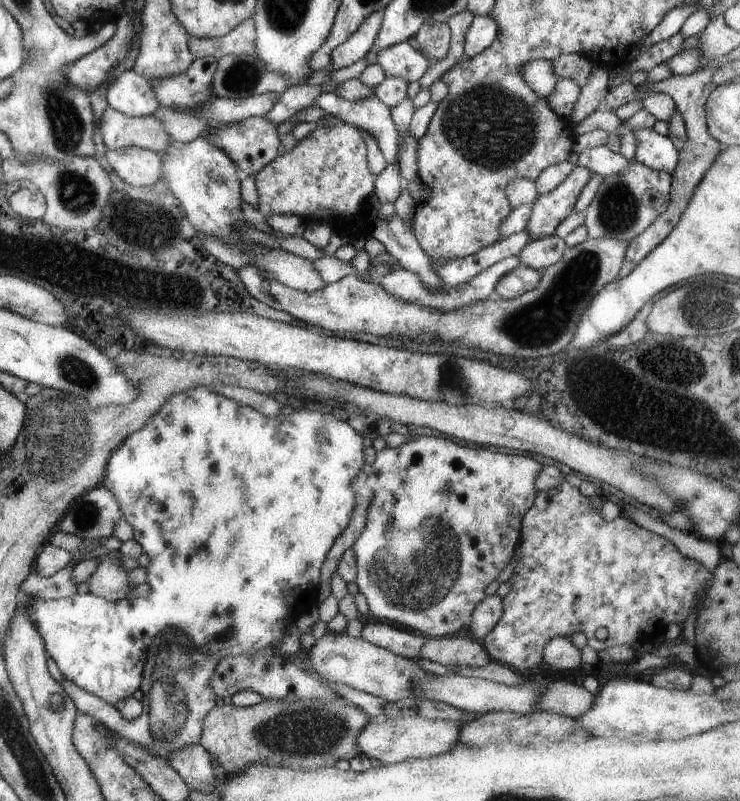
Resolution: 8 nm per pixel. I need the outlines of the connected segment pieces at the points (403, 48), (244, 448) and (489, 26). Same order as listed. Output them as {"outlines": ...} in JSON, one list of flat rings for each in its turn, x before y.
{"outlines":[[[407,40,387,46,375,54,385,78,403,78,407,84,415,82,425,74,430,60,423,58,417,50,411,48]],[[193,386,187,390,172,394,163,402,163,406,151,415,151,418,119,443,111,452,105,466,105,474,100,480,100,486,107,488,119,504,122,518,132,526,132,539,139,544,142,552,149,558,147,564,147,596,130,598,129,592,135,588,127,582,127,570,116,559,120,552,100,551,97,555,97,566,87,579,87,593,77,594,62,599,29,598,27,614,39,631,43,640,45,652,58,666,59,672,69,682,79,686,81,690,101,698,109,705,125,700,139,690,143,662,147,654,147,646,153,642,155,634,163,628,175,630,176,635,185,634,195,650,201,654,215,654,217,659,237,656,237,654,255,654,257,650,269,650,281,658,286,654,279,652,279,640,285,636,285,628,297,619,306,609,316,603,316,589,319,584,320,568,331,548,333,540,341,534,341,530,349,524,351,512,355,508,355,494,349,488,351,480,366,467,363,458,363,435,351,428,346,420,339,420,333,413,313,412,306,409,293,409,291,414,279,414,275,418,267,418,249,406,241,405,231,399,217,394,210,386]],[[474,16,463,40,463,56,473,58,487,48,497,34,497,24,487,16]]]}

